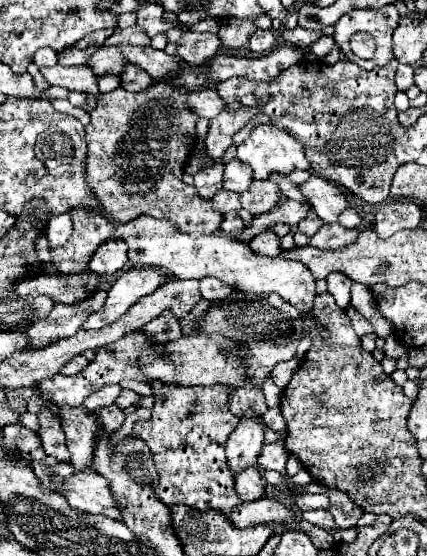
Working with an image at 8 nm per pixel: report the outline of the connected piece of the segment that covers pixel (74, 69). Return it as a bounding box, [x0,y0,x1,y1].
[41,64,101,98]

